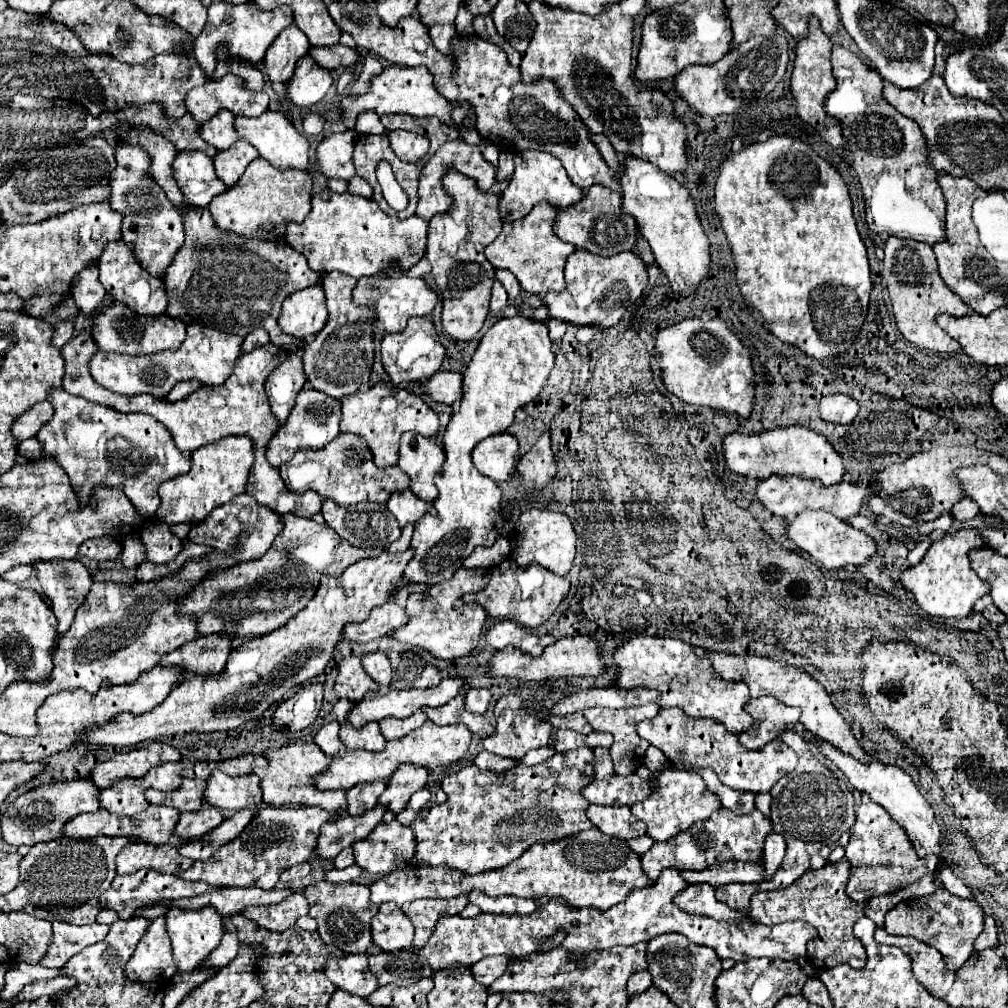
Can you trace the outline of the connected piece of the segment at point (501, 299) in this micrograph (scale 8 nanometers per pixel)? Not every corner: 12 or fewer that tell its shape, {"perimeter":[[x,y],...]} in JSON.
{"perimeter":[[500,280],[492,284],[490,312],[508,308],[508,294]]}

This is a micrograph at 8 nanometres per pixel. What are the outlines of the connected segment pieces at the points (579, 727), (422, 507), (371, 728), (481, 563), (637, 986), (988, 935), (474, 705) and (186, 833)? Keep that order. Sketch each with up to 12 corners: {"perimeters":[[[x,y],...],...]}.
{"perimeters":[[[582,712],[550,716],[554,728],[570,728],[590,734],[592,728]],[[398,490],[388,510],[400,526],[414,524],[424,514],[436,516],[432,504],[410,490]],[[378,722],[364,728],[344,724],[340,740],[350,749],[386,748]],[[506,538],[476,547],[463,567],[490,570],[510,556]],[[648,970],[632,974],[628,996],[644,992],[652,986]],[[984,916],[984,930],[974,942],[976,950],[994,948],[996,924]],[[488,688],[466,692],[468,712],[484,714],[492,694]],[[218,808],[184,812],[175,826],[181,838],[212,832],[226,820]]]}

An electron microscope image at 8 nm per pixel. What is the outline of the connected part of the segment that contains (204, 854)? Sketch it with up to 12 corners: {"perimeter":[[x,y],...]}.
{"perimeter":[[184,844],[178,852],[190,860],[208,860],[216,848]]}

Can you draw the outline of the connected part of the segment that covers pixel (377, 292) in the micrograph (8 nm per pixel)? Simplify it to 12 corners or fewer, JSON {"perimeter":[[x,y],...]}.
{"perimeter":[[360,278],[354,302],[374,304],[386,332],[426,316],[436,292],[422,278]]}

